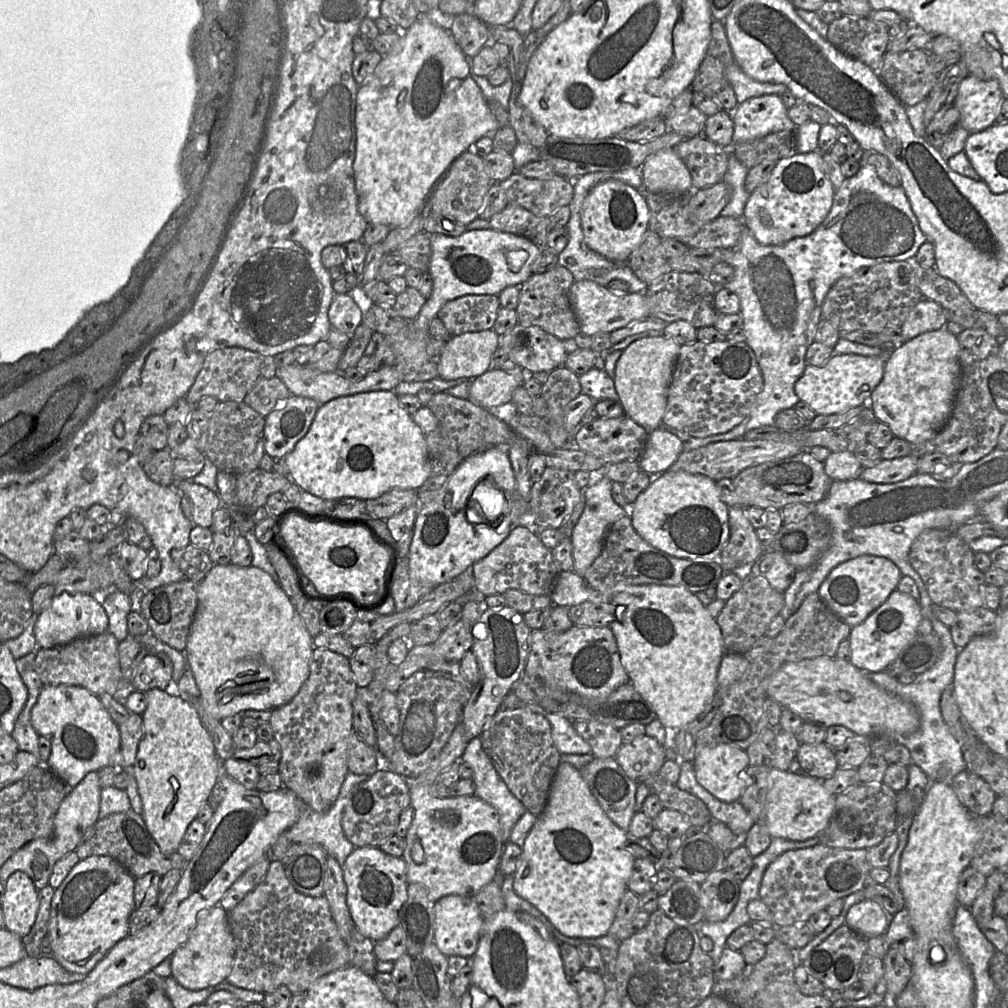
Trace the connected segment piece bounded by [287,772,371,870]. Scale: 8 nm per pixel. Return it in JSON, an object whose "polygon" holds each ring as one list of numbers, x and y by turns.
{"polygon":[[348,772,336,801,327,813,321,814,312,810,310,807,304,807,297,822,287,830,287,838,290,842,299,844,318,844,329,856,333,856,344,870,345,861,355,849,355,846,345,836,342,826,343,811,347,804,349,793,353,787,361,782,367,781,370,777,371,775,367,774,358,775]]}

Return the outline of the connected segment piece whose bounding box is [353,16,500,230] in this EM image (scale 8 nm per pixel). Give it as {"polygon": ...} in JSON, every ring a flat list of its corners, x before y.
{"polygon":[[427,16,418,20,406,30,402,47,397,53,384,56,373,74,363,82,356,96,356,155,353,163,355,190,358,197,358,210,368,224,384,224,392,229,406,227,417,216,425,200,432,192,432,187,443,172,447,172,451,163,464,151,488,132,500,128,495,116,488,107,488,102,470,74,467,57,454,41,450,32,434,24]]}

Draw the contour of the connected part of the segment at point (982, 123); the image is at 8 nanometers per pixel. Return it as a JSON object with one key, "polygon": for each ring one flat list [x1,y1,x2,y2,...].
{"polygon":[[967,76,961,82,953,103,959,111,959,126,969,133,992,126,996,123,1004,98,996,80]]}

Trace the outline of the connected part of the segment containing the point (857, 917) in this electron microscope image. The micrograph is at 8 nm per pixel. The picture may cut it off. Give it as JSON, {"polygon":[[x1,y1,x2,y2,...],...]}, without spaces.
{"polygon":[[863,899,849,909,845,924,865,939,883,936,890,918,883,907,873,900]]}

